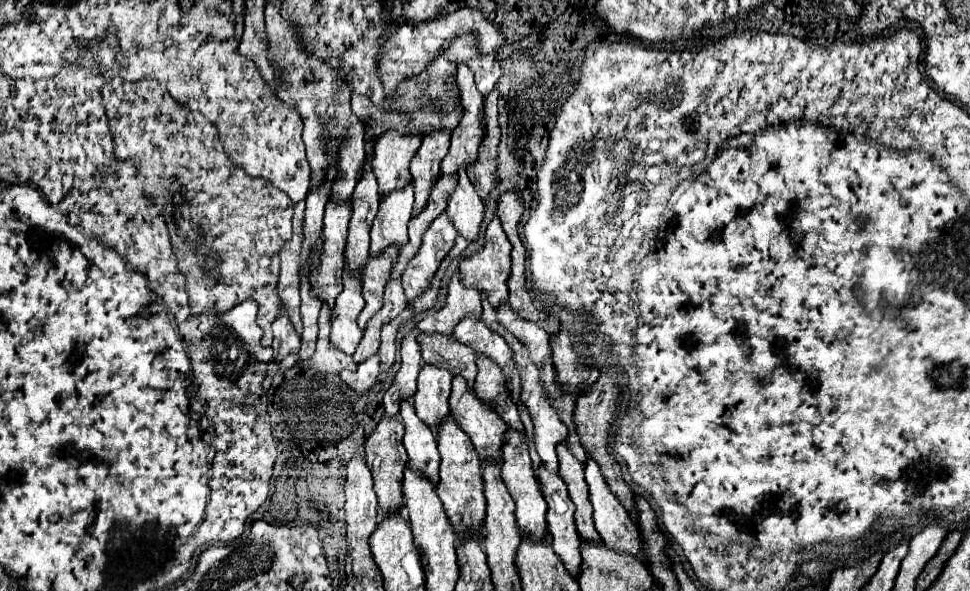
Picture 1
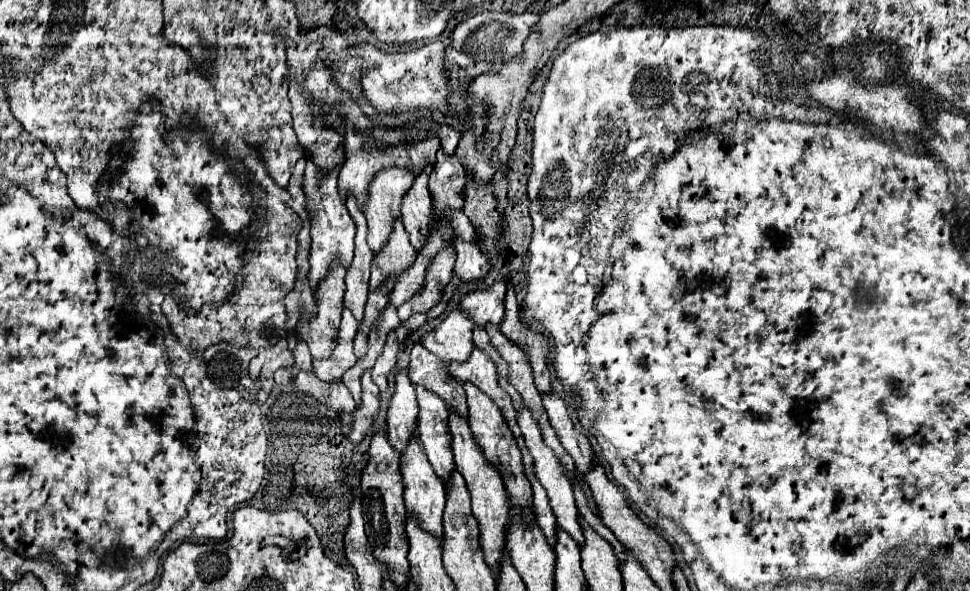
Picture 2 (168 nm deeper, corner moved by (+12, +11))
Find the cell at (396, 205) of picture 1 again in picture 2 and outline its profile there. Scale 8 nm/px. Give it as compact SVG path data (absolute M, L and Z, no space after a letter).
M397 218L391 228L391 236L389 236L387 244L373 256L369 288L373 288L373 290L379 288L379 284L383 284L383 280L389 274L397 276L401 270L405 270L413 262L413 258L415 258L415 248L409 242L403 222Z

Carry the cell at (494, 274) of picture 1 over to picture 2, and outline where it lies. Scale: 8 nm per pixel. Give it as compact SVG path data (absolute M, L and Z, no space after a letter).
M505 280L493 282L489 288L477 288L461 296L461 308L465 308L473 322L485 326L487 322L499 324L503 320L503 298L505 298Z

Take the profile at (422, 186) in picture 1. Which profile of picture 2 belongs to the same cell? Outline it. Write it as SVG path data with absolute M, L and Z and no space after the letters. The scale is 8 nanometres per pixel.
M427 164L415 178L413 186L403 196L401 204L401 220L407 228L411 244L419 250L425 244L429 234L429 224L433 222L433 200L427 188L427 180L431 174L431 164Z

